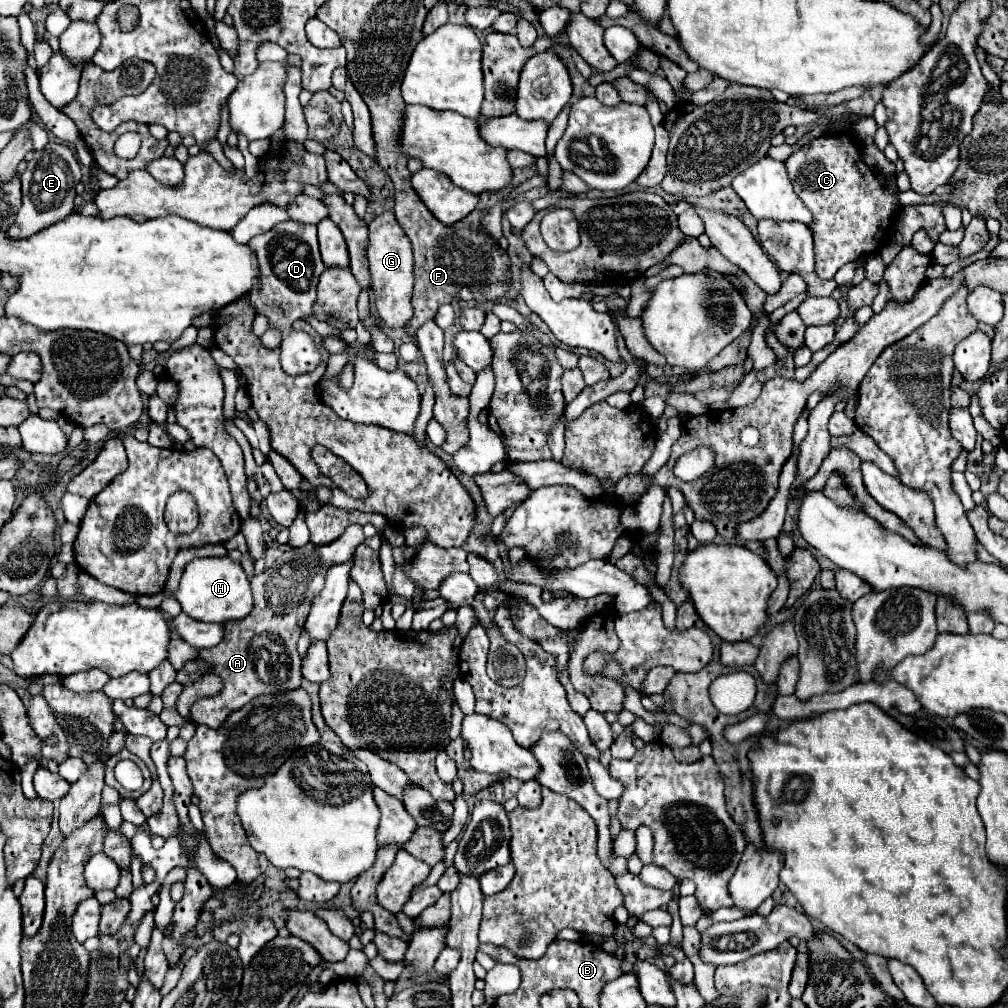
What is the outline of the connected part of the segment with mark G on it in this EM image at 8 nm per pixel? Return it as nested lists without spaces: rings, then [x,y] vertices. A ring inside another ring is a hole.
[[[392,210],[382,212],[370,224],[370,246],[368,246],[368,260],[370,260],[370,274],[372,274],[372,292],[376,302],[378,318],[388,328],[404,328],[406,320],[412,316],[412,284],[414,284],[414,260],[410,240],[400,228]]]

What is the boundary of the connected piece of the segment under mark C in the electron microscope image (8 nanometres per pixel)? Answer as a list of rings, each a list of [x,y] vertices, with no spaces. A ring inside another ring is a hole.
[[[824,134],[816,138],[810,146],[804,146],[792,152],[792,156],[788,156],[784,164],[788,168],[788,176],[792,180],[796,196],[804,202],[804,206],[812,212],[812,218],[814,218],[810,224],[810,232],[814,238],[816,272],[820,278],[834,278],[838,268],[842,268],[844,264],[864,254],[872,254],[886,244],[890,234],[890,220],[900,208],[900,202],[898,202],[898,196],[878,180],[878,174],[864,164],[862,148],[850,136]]]

